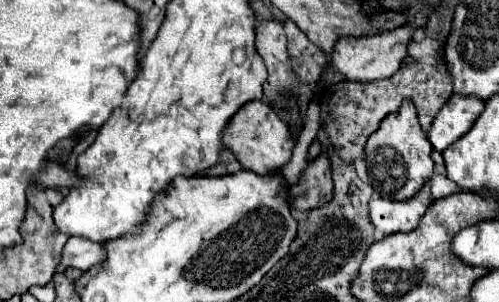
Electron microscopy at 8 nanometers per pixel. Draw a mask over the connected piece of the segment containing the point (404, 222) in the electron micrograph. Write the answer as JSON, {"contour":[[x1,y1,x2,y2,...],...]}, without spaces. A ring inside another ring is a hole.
{"contour":[[429,185,421,191,421,197,413,197,413,201,405,201,405,205,397,205,395,201,371,199,369,203,369,221,375,227,377,237,387,237,393,233,413,231,431,205]]}

